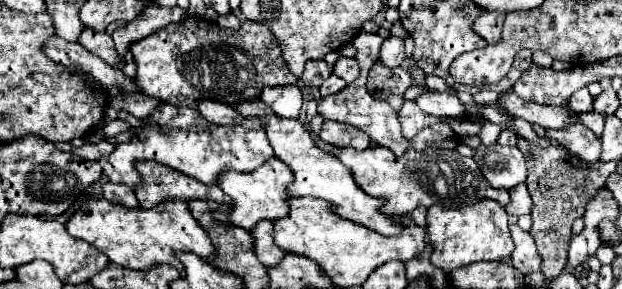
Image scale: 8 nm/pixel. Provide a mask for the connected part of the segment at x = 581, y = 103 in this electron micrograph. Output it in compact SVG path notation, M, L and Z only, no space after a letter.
M579 89L577 93L573 93L567 101L569 109L573 109L575 113L581 113L581 111L593 111L593 97L589 95L587 89Z

